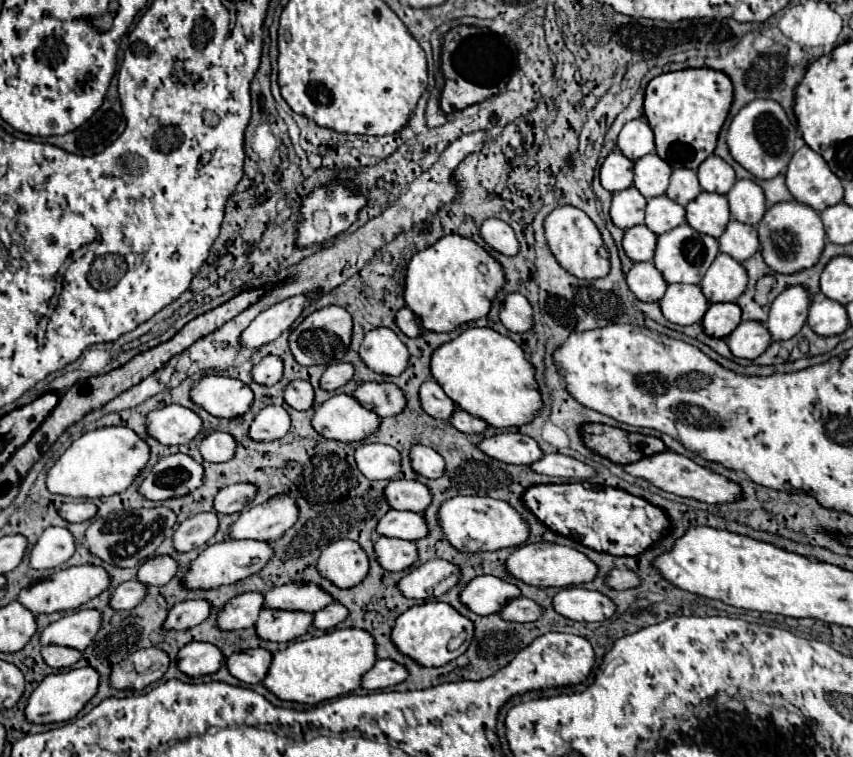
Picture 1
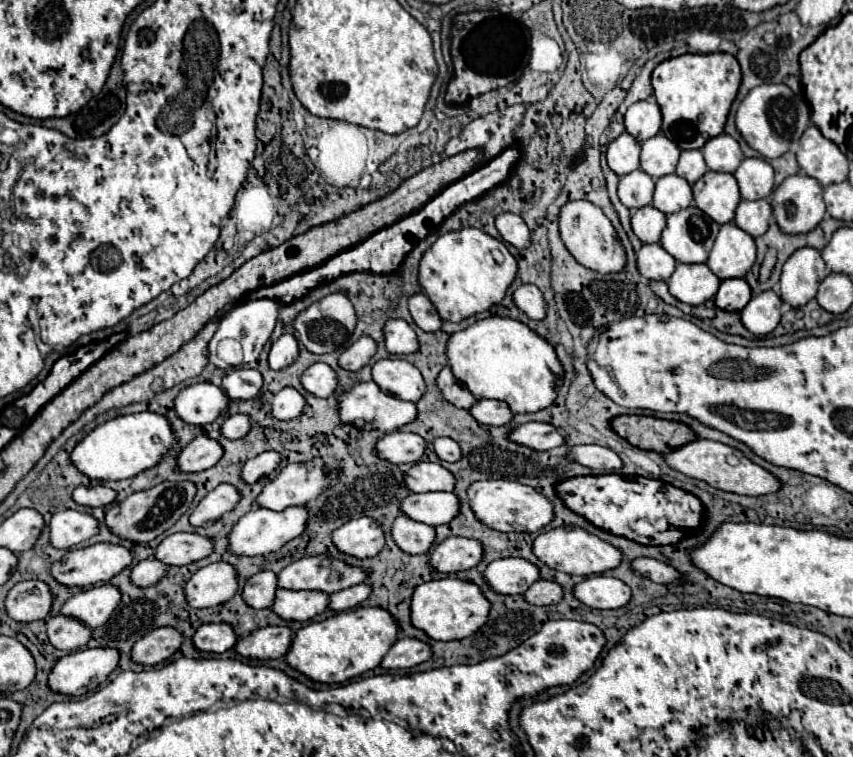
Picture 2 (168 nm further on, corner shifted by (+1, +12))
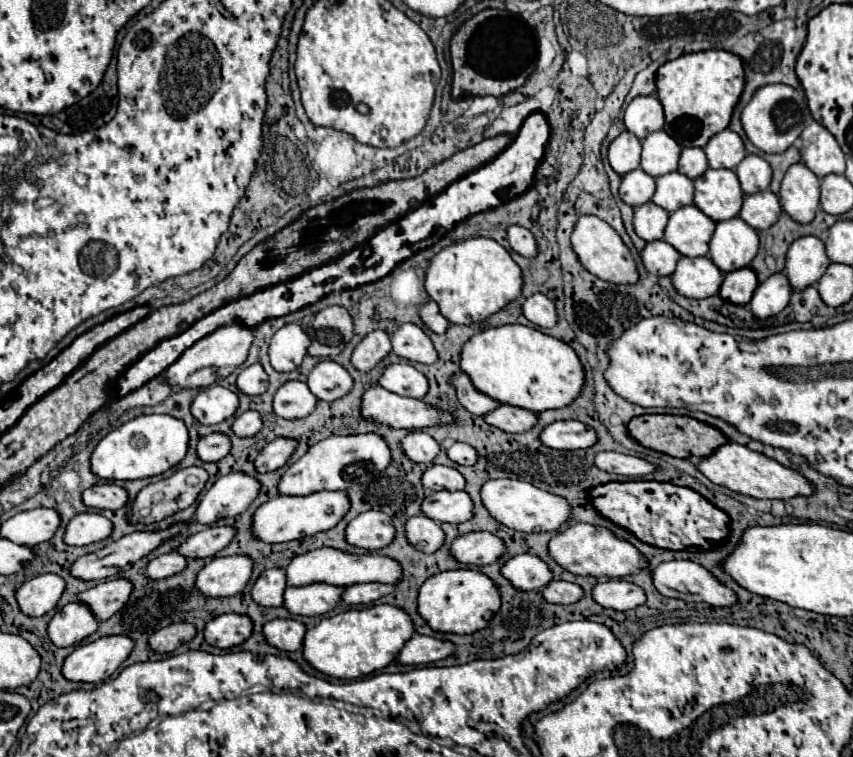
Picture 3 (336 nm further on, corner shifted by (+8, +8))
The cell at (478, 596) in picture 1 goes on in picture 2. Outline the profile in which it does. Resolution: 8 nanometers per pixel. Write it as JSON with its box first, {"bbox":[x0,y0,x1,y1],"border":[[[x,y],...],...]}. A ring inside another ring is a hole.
{"bbox":[485,557,539,595],"border":[[[519,557],[497,559],[485,569],[485,579],[497,593],[517,595],[525,593],[539,579],[539,567]]]}

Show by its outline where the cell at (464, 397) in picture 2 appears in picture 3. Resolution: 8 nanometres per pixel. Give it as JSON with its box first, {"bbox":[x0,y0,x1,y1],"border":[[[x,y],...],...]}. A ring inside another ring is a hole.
{"bbox":[450,373,500,415],"border":[[[456,373],[450,377],[450,385],[456,389],[456,397],[458,397],[458,403],[468,409],[470,413],[474,415],[484,415],[492,409],[496,409],[500,403],[496,403],[494,399],[488,399],[488,395],[476,391],[468,379],[468,375],[464,373]]]}

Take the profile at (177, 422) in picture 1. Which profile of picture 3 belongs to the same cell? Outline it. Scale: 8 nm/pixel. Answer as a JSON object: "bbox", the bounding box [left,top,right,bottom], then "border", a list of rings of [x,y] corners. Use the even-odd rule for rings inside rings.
{"bbox":[190,385,238,425],"border":[[[210,385],[202,389],[190,405],[192,417],[202,425],[216,425],[232,417],[236,409],[238,409],[238,395],[220,385]]]}

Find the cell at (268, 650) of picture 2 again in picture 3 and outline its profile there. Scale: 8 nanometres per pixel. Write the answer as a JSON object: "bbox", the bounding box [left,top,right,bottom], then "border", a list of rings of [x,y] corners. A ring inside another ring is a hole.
{"bbox":[262,619,306,651],"border":[[[274,619],[264,625],[262,635],[264,639],[282,651],[298,651],[304,639],[306,627],[294,619]]]}

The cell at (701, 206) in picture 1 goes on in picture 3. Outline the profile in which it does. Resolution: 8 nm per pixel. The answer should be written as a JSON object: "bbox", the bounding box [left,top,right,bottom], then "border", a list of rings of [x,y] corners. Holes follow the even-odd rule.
{"bbox":[694,169,742,221],"border":[[[708,169],[694,179],[694,205],[712,221],[726,221],[738,215],[742,191],[736,173],[730,169]]]}

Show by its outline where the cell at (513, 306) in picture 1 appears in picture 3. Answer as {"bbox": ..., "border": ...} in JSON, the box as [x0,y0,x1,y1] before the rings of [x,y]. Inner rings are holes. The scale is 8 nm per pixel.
{"bbox":[522,293,556,327],"border":[[[540,293],[530,295],[522,303],[522,313],[528,321],[532,321],[538,327],[554,327],[556,325],[556,307],[546,295],[540,295]]]}

